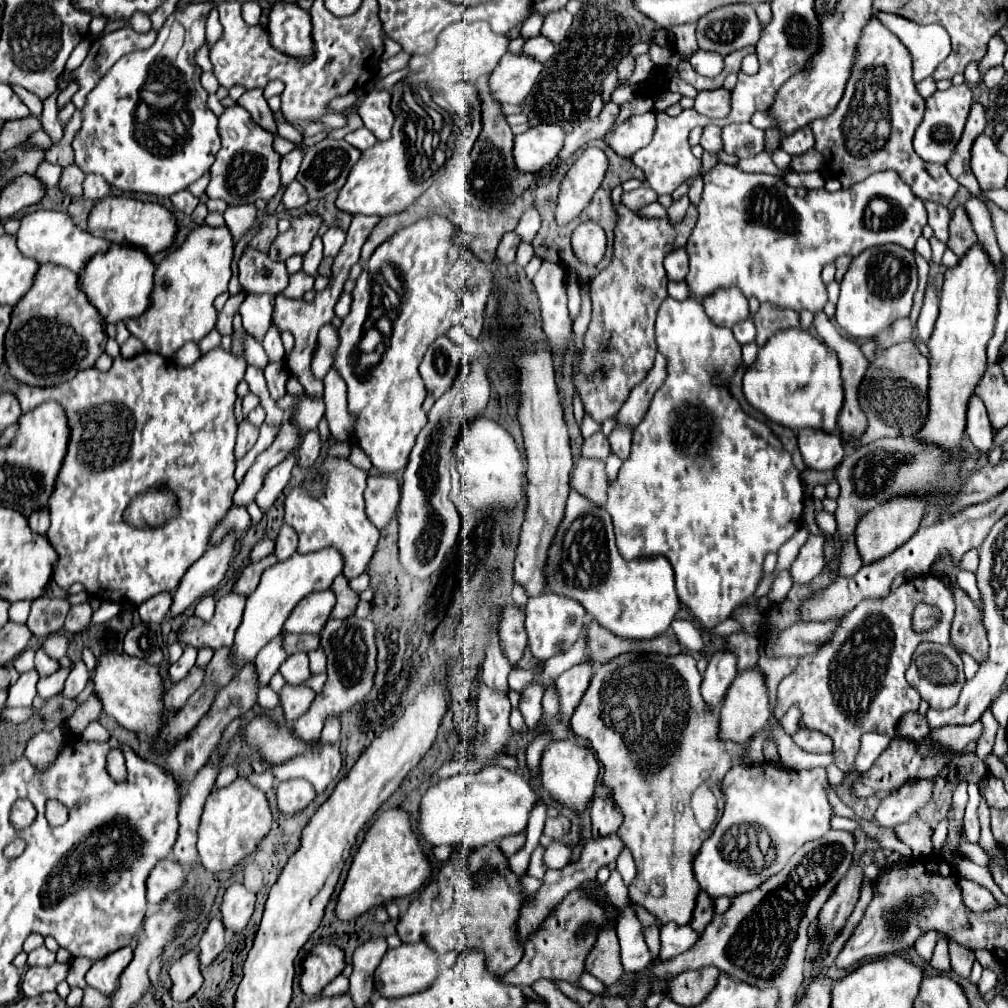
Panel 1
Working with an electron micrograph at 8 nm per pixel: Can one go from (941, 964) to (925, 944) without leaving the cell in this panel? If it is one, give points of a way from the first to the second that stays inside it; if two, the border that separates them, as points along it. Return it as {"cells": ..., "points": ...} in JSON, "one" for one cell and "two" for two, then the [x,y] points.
{"cells":"two","points":[[930,963],[934,954],[934,949],[939,934]]}

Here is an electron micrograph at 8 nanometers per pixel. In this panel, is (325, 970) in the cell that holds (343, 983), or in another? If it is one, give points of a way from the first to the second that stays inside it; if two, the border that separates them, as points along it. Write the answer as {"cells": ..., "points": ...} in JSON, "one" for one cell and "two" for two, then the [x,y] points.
{"cells":"two","points":[[320,997],[323,988],[326,988],[327,984],[330,984],[336,977],[339,977],[342,974]]}

